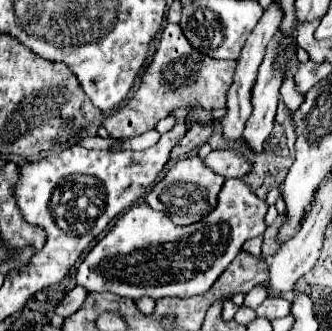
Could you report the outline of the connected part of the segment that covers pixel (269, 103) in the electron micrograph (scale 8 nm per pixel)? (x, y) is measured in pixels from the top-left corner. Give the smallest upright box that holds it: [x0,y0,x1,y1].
[244,32,282,152]

